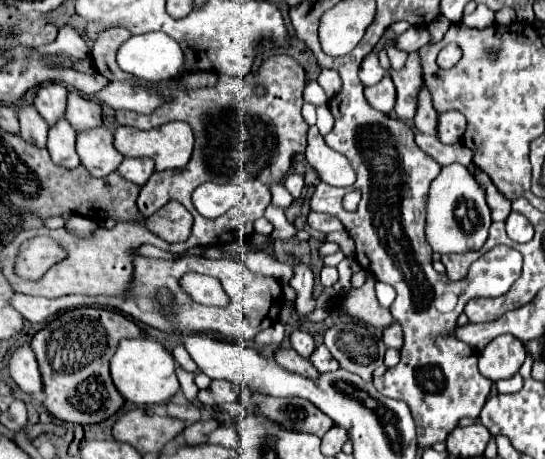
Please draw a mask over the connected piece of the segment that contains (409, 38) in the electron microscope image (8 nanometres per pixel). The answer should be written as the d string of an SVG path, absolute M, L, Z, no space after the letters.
M410 27L406 33L398 35L392 45L394 45L396 49L400 49L400 51L414 53L414 51L418 51L420 47L424 47L428 41L430 41L430 33L428 33L426 27Z

